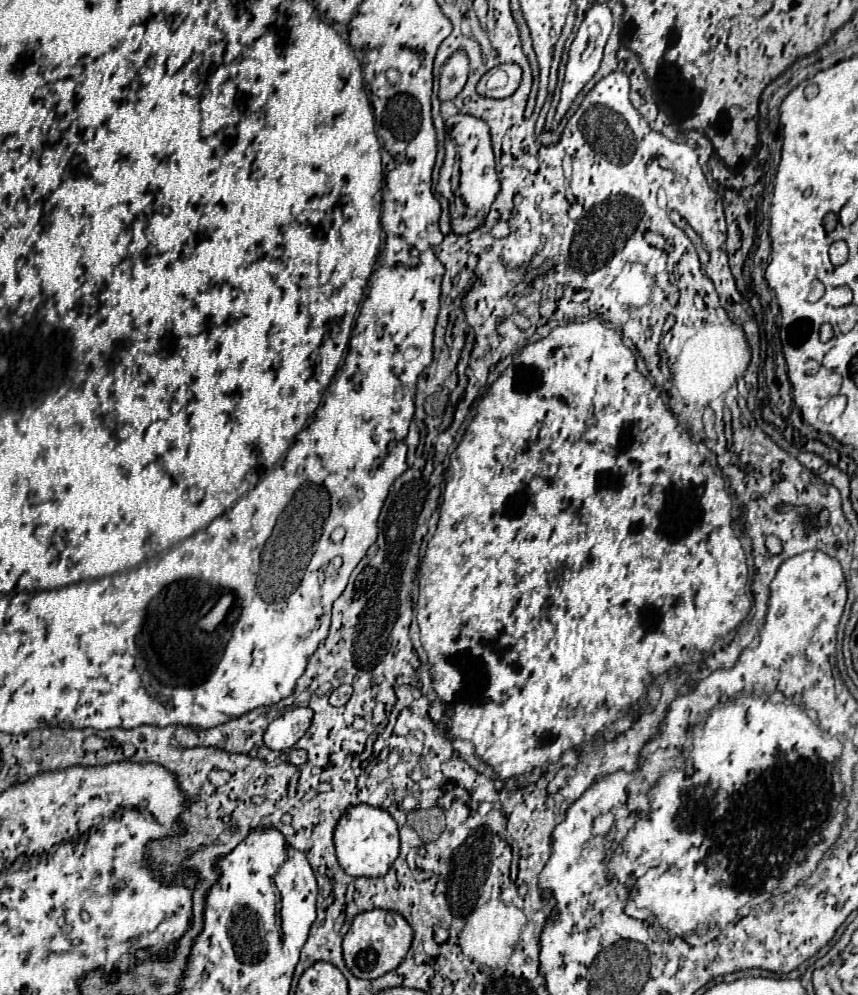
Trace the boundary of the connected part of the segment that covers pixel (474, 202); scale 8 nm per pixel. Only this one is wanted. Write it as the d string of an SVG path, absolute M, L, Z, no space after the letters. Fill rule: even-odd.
M453 115L445 121L447 139L445 139L445 161L439 173L437 191L445 195L451 203L451 227L455 233L469 233L477 229L489 207L499 193L499 179L495 173L495 159L491 149L489 127L483 119L471 115Z

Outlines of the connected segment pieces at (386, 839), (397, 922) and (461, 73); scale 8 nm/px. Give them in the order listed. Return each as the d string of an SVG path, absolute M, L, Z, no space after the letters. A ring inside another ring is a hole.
M351 805L335 827L335 849L339 865L353 877L381 877L399 855L399 831L395 819L373 805Z
M371 909L367 913L359 913L353 919L353 923L351 923L351 927L349 927L349 931L347 931L345 939L343 939L345 965L355 977L377 979L383 973L395 969L403 961L403 957L405 957L405 953L407 953L407 949L411 945L411 937L413 937L413 931L411 931L409 923L395 911ZM387 913L393 919L391 925L387 923Z
M457 51L443 67L441 79L439 79L439 99L449 101L455 99L457 93L463 89L469 75L469 61L463 51Z

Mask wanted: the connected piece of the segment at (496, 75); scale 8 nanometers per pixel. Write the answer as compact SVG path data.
M501 64L481 77L481 81L477 83L477 93L483 97L503 99L513 95L519 83L521 83L521 67Z

